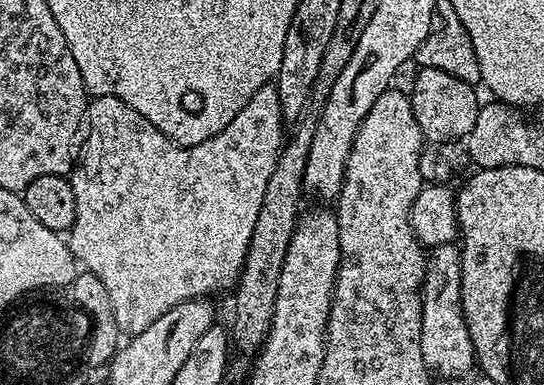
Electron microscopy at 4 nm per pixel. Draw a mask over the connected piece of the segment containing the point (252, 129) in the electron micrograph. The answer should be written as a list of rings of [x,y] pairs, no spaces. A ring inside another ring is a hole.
[[[273,84],[260,87],[260,91],[256,91],[256,95],[248,99],[248,103],[244,103],[244,111],[240,111],[240,115],[236,115],[236,119],[232,119],[232,123],[228,123],[228,127],[224,127],[220,135],[212,135],[212,139],[204,139],[204,143],[199,145],[174,144],[159,129],[152,127],[152,123],[148,123],[148,119],[144,119],[140,111],[128,107],[128,103],[115,97],[94,97],[87,104],[84,121],[84,140],[81,142],[76,164],[68,177],[72,195],[76,195],[76,215],[72,227],[68,230],[68,244],[79,266],[85,272],[96,275],[100,283],[104,283],[104,291],[108,291],[108,299],[112,301],[112,315],[119,330],[126,335],[139,333],[144,331],[144,327],[156,323],[156,319],[160,319],[164,311],[176,307],[176,303],[206,299],[214,295],[210,293],[218,293],[221,289],[233,290],[238,284],[238,275],[242,272],[248,243],[256,227],[256,215],[260,215],[260,203],[264,203],[264,191],[268,191],[272,167],[276,167],[278,152],[284,144],[284,122],[277,88]]]

